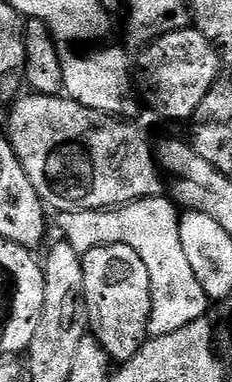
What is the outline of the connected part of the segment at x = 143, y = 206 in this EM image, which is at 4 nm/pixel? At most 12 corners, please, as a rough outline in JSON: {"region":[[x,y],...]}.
{"region":[[169,197],[64,213],[80,254],[123,245],[144,259],[150,337],[207,316]]}

